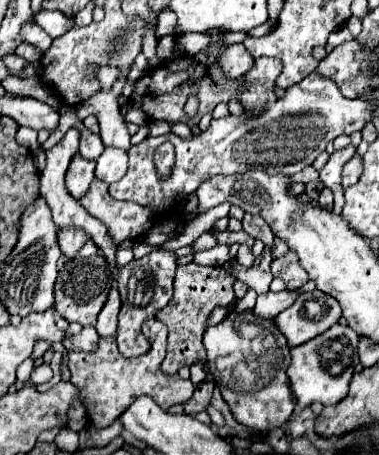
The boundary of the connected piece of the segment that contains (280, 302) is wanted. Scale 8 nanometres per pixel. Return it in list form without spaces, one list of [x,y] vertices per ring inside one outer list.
[[[307,282],[305,286],[297,288],[297,290],[281,290],[281,292],[265,292],[257,296],[257,304],[255,304],[255,312],[263,318],[275,318],[279,312],[283,312],[287,306],[291,306],[291,302],[295,302],[295,298],[301,292],[307,290],[315,290],[315,282]]]

